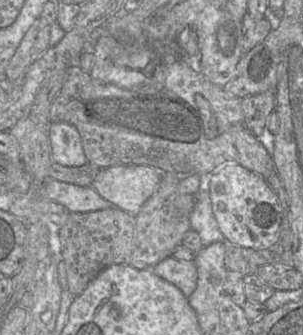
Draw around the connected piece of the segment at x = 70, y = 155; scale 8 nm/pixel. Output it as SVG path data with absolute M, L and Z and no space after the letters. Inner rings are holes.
M67 122L50 124L49 139L52 160L67 167L88 164L77 128Z

